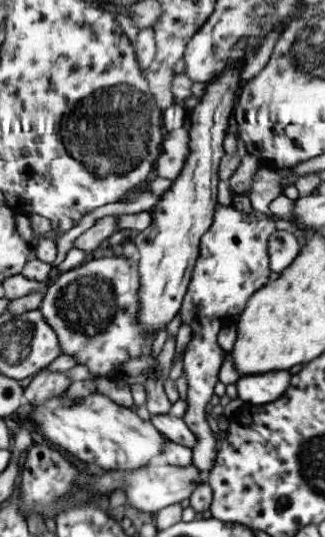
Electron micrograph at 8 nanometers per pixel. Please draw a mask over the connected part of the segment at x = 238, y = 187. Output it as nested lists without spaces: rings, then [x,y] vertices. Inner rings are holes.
[[[234,107],[229,115],[229,119],[227,119],[227,131],[233,133],[236,141],[237,155],[240,157],[238,166],[229,179],[227,179],[227,185],[229,186],[232,195],[236,193],[245,193],[248,195],[252,185],[251,178],[253,178],[255,171],[257,171],[260,165],[258,159],[255,159],[254,157],[251,157],[249,153],[246,153],[245,147],[243,147],[243,143],[241,143],[241,139],[239,139],[234,118]]]

